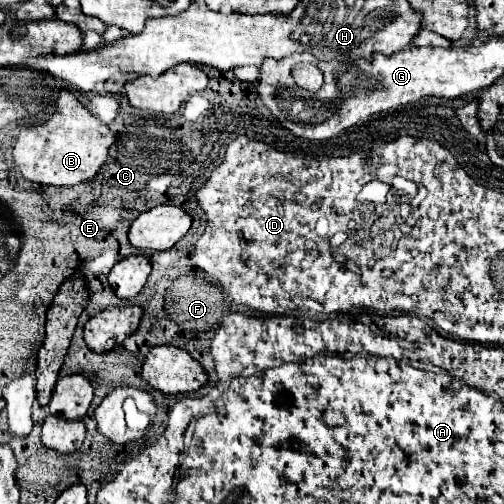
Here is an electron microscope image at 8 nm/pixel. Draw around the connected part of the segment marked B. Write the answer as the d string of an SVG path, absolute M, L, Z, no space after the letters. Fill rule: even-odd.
M62 90L56 102L56 112L40 126L28 126L26 134L16 136L14 162L22 176L30 182L50 186L76 186L94 178L108 158L110 146L116 142L114 132L90 114L72 92Z

